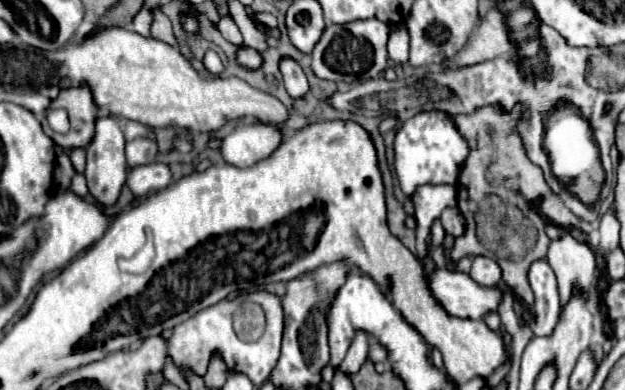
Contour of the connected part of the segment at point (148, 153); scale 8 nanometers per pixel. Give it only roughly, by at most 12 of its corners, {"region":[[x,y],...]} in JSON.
{"region":[[149,136],[127,142],[127,164],[149,164],[157,142]]}

